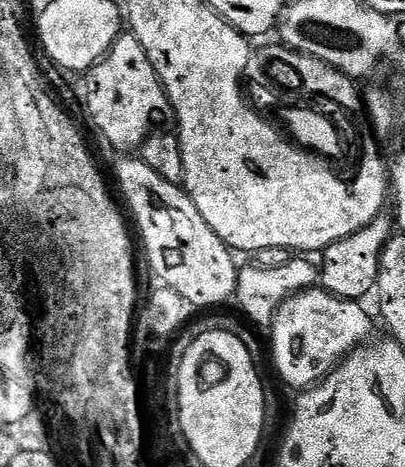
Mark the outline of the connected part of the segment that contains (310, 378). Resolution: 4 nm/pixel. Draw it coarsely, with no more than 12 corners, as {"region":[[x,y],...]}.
{"region":[[315,287],[269,326],[274,369],[309,389],[371,340],[357,300]]}

